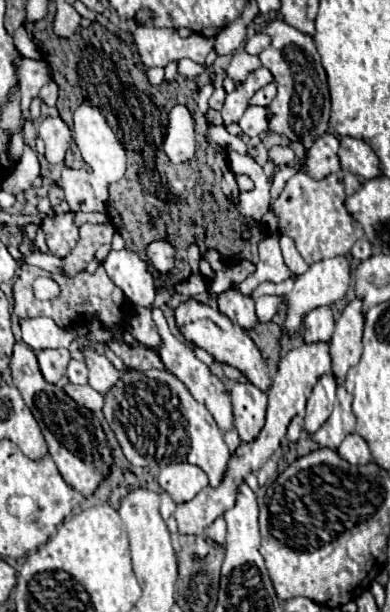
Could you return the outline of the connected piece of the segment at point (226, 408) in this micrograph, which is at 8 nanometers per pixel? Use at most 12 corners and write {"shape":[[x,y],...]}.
{"shape":[[161,309],[161,335],[165,369],[209,409],[221,431],[233,429],[231,397],[219,377],[175,339]]}

